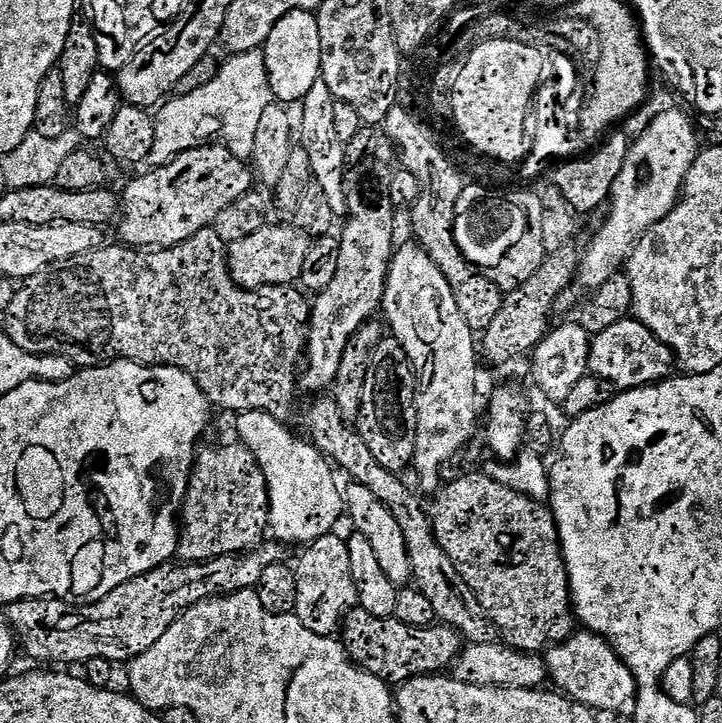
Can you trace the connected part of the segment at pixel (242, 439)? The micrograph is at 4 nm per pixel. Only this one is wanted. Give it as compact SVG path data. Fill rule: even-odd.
M261 410L239 413L235 420L239 443L251 451L265 477L269 533L288 546L307 546L329 535L346 509L341 485L336 485L337 473L324 453L307 439L299 440L288 430L287 423Z

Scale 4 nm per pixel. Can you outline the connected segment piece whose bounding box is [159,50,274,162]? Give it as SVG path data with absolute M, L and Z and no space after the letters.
M263 51L242 52L229 55L227 58L229 60L219 65L216 77L206 82L206 86L185 96L169 99L159 109L159 119L177 120L181 124L181 149L194 148L198 142L211 141L215 137L212 135L220 132L219 139L231 150L233 157L244 162L252 155L258 122L266 106L274 103L274 97L272 87L268 85L268 71L264 65Z

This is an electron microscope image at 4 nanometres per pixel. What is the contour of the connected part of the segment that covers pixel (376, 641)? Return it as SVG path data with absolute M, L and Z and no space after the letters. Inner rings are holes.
M359 606L344 616L340 626L340 641L348 659L357 668L363 668L380 680L392 684L411 680L413 676L443 673L447 669L444 667L447 664L449 667L460 655L462 647L460 633L450 627L406 626L395 618L391 620L374 618L374 614L367 614Z

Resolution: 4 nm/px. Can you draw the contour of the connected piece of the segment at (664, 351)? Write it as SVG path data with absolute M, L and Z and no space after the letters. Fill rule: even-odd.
M629 318L591 337L588 366L591 375L608 380L617 390L646 388L650 384L669 379L668 356L670 350L641 320Z

